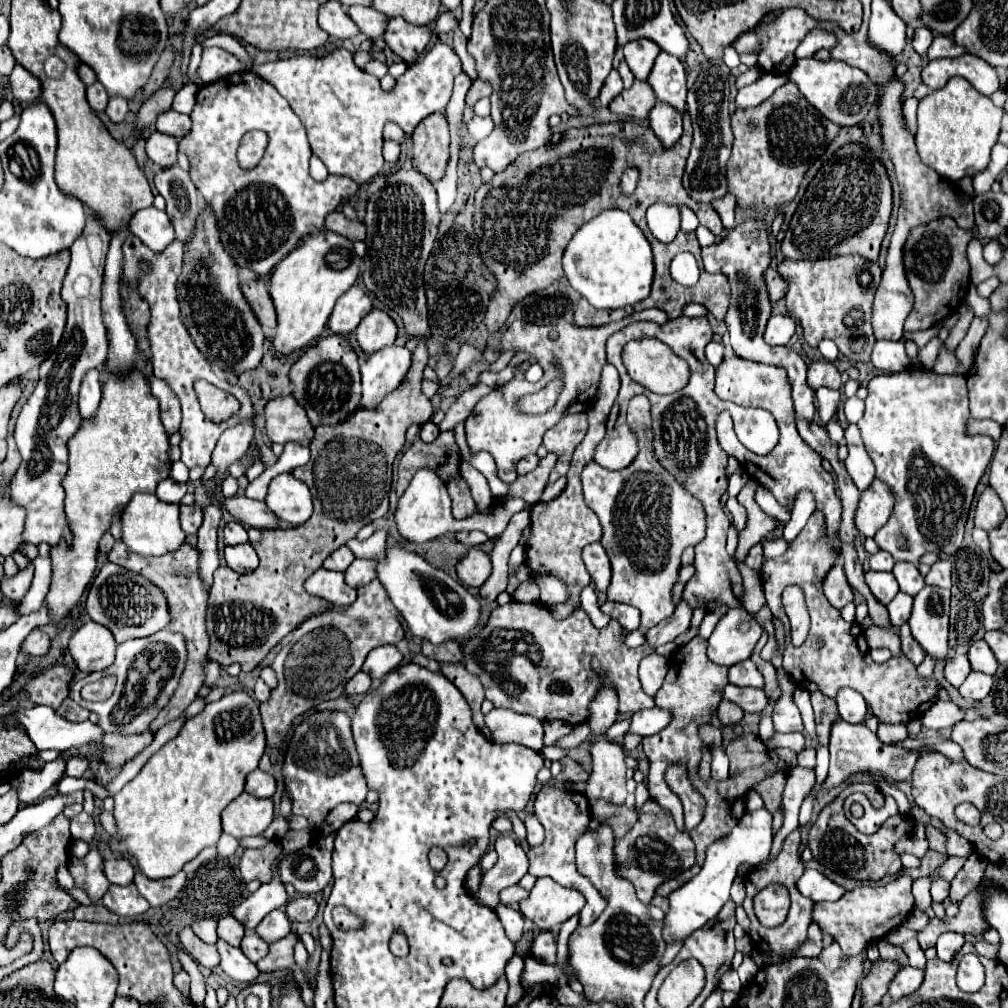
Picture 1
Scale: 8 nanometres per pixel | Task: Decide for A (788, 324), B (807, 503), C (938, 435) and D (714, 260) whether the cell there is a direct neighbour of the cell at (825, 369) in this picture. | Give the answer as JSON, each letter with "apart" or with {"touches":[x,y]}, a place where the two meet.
{"A":"apart","B":"apart","C":"apart","D":{"touches":[807,380]}}

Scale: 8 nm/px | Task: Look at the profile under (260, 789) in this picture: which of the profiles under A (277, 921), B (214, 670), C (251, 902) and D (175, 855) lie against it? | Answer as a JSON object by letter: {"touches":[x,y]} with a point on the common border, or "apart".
{"A":"apart","B":"apart","C":"apart","D":{"touches":[247,776]}}

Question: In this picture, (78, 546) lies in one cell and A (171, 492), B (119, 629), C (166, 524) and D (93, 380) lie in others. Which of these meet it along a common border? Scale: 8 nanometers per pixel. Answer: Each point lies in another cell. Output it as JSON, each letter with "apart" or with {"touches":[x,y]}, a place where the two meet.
{"A":{"touches":[159,482]},"B":{"touches":[94,576]},"C":{"touches":[133,496]},"D":{"touches":[98,407]}}

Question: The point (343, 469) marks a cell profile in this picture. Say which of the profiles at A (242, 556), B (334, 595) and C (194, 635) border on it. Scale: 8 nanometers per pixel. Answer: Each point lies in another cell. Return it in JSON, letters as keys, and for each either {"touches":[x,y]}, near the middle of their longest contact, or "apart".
{"A":{"touches":[250,571]},"B":{"touches":[315,595]},"C":{"touches":[206,625]}}

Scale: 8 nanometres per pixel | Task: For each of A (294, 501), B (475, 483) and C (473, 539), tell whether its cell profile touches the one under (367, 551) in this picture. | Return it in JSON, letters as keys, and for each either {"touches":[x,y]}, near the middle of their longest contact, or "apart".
{"A":"apart","B":"apart","C":"apart"}

